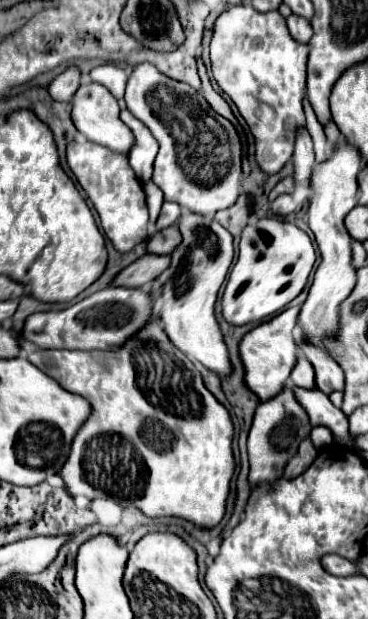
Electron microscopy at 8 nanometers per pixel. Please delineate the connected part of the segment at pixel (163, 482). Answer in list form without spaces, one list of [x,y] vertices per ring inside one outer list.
[[[154,314],[154,318],[150,320],[150,324],[146,328],[142,328],[140,334],[136,334],[134,338],[130,338],[120,350],[116,352],[80,352],[80,350],[36,350],[34,354],[28,356],[28,360],[38,366],[42,372],[46,372],[48,376],[52,376],[64,390],[70,390],[78,396],[84,396],[90,406],[92,406],[92,414],[88,416],[88,420],[82,424],[82,428],[76,432],[74,442],[72,442],[72,450],[70,456],[66,460],[66,464],[62,466],[60,474],[64,480],[64,486],[68,490],[70,496],[86,496],[86,498],[112,498],[114,502],[122,504],[122,502],[132,502],[132,506],[140,508],[146,516],[150,518],[164,518],[164,516],[172,516],[172,518],[184,518],[200,528],[214,528],[220,524],[220,520],[224,518],[226,512],[226,500],[230,494],[230,480],[234,476],[236,470],[236,462],[234,462],[234,452],[232,452],[232,440],[234,440],[234,422],[230,412],[212,396],[212,392],[204,386],[200,372],[196,370],[196,366],[188,360],[188,356],[182,350],[174,350],[174,344],[168,340],[168,336],[162,332],[162,328],[158,326],[158,316]]]

